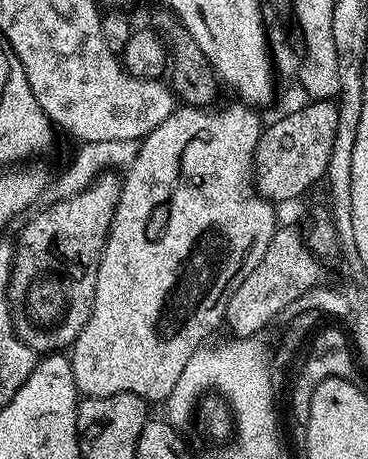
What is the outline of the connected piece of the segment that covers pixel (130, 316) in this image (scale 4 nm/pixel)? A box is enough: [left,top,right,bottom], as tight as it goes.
[68,104,276,404]

